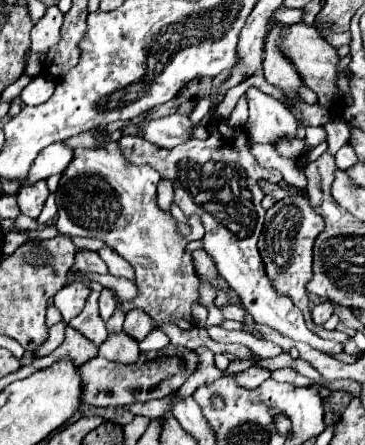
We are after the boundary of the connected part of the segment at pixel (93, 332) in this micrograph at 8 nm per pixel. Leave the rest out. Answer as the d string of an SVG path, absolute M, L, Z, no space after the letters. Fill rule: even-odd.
M91 292L83 312L79 316L75 316L69 322L69 326L75 328L77 332L81 332L95 346L101 346L107 338L107 330L105 330L105 322L101 322L101 316L97 316L97 298L99 298L99 292Z

